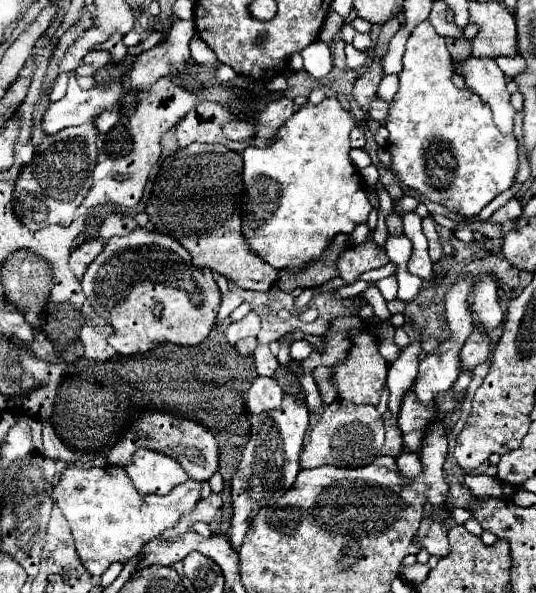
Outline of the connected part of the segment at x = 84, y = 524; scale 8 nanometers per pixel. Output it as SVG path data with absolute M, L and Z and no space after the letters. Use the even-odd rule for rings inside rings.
M69 465L53 489L53 499L71 525L77 555L83 567L101 577L113 561L127 561L139 549L159 537L167 527L173 527L183 513L189 513L201 499L203 481L189 479L163 497L141 497L123 467L107 465L103 469Z

